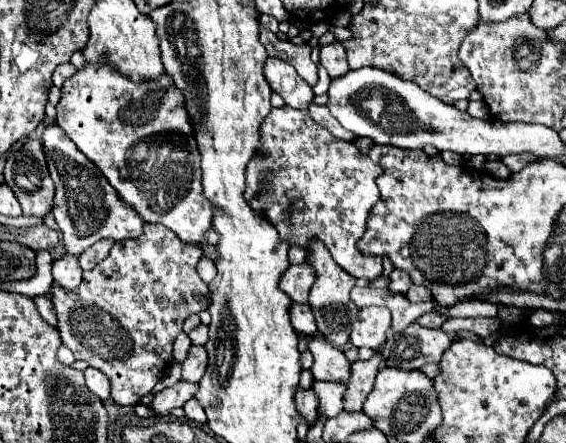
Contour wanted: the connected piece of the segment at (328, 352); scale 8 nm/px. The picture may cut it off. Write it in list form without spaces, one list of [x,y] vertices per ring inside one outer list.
[[[311,337],[309,351],[315,357],[315,363],[311,367],[311,373],[315,379],[321,381],[337,381],[343,385],[349,385],[351,379],[351,361],[331,343],[325,339]]]

